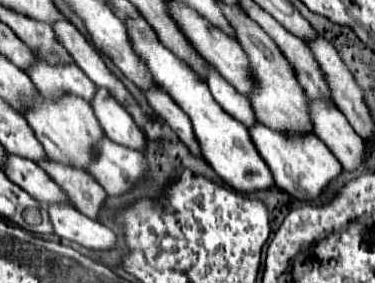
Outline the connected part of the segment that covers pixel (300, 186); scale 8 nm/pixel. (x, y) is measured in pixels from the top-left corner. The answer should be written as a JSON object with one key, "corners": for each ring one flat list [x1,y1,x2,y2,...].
{"corners":[[255,121,247,129,255,149,273,173,275,185,301,201,311,201,317,197,321,189,341,173,341,163,333,157,323,141,313,137,313,133,281,133,263,125,261,121]]}

